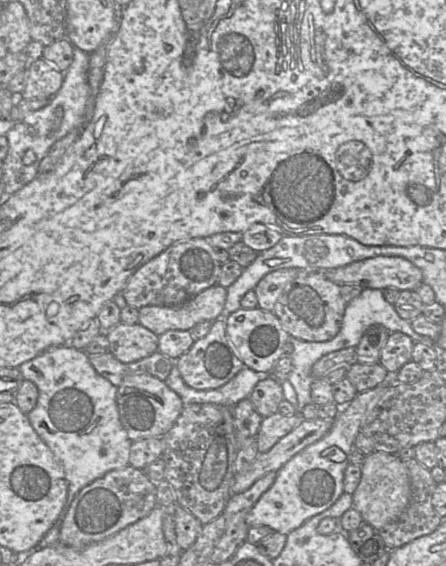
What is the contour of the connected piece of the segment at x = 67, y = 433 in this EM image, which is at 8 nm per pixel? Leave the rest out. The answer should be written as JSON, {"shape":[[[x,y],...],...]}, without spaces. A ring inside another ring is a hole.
{"shape":[[[71,345],[49,348],[21,364],[18,369],[24,379],[36,385],[39,392],[36,406],[27,414],[30,424],[53,452],[69,484],[67,500],[58,519],[36,546],[37,549],[43,549],[59,542],[62,522],[72,501],[81,489],[109,471],[129,465],[132,441],[120,421],[116,401],[117,387],[95,371],[90,364],[89,355],[84,350],[75,349]]]}

